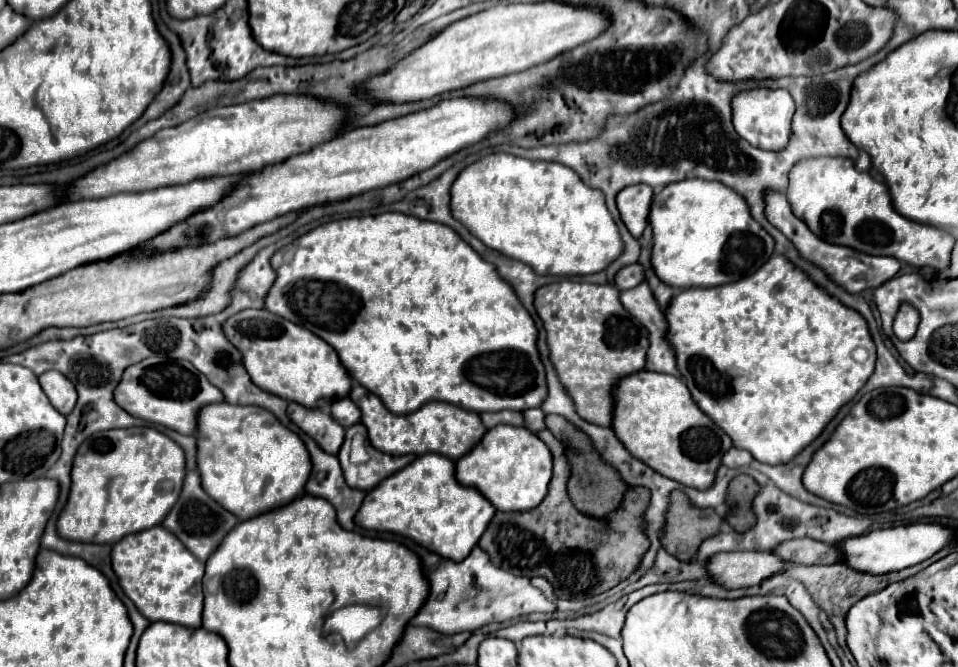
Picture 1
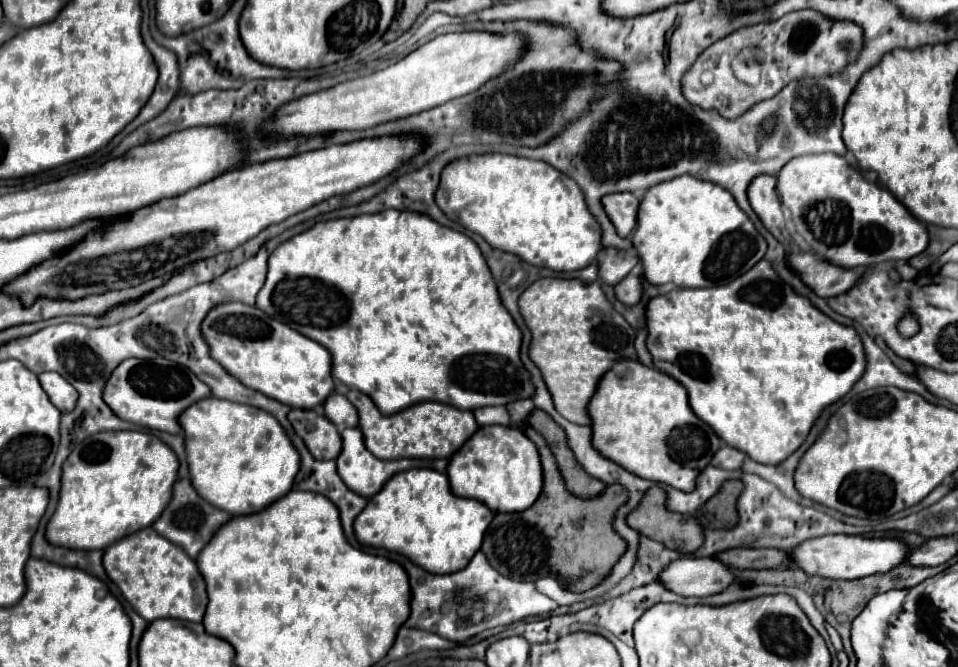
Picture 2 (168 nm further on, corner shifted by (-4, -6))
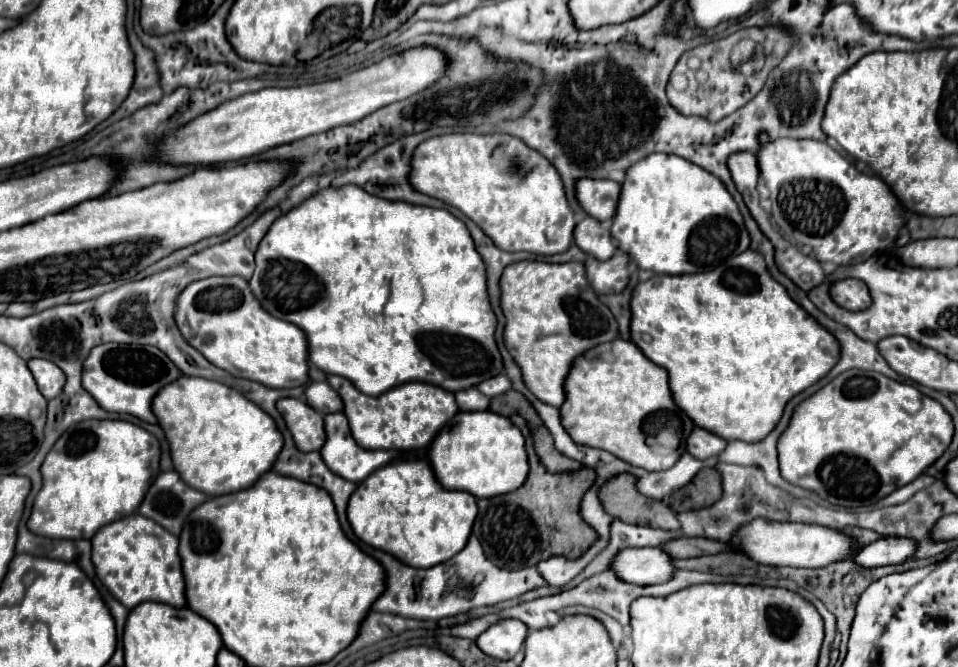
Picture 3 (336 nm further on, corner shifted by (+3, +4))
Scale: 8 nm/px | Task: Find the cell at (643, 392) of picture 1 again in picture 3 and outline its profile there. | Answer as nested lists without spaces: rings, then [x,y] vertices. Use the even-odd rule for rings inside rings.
[[[616,338],[614,342],[600,344],[594,350],[588,350],[580,358],[574,360],[568,378],[566,378],[566,402],[562,404],[562,426],[574,438],[574,442],[590,446],[590,448],[602,448],[616,458],[622,458],[630,462],[632,466],[644,468],[644,470],[664,470],[668,462],[674,462],[668,456],[654,454],[652,448],[646,444],[646,436],[642,432],[642,420],[658,410],[676,410],[676,404],[672,400],[672,392],[668,386],[668,372],[654,362],[650,362],[634,342]]]

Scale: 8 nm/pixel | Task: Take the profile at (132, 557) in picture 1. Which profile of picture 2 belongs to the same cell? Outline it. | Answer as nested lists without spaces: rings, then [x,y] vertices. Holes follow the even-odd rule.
[[[143,528],[111,544],[103,554],[103,566],[125,600],[147,622],[157,618],[179,618],[191,622],[203,620],[207,592],[195,560],[185,556],[183,548],[177,548],[177,544],[153,532],[153,528]]]

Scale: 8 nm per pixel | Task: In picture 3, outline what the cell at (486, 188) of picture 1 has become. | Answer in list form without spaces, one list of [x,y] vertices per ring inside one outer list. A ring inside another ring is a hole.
[[[446,134],[422,142],[414,150],[410,182],[422,194],[434,196],[476,222],[498,248],[506,252],[532,252],[542,256],[562,254],[574,242],[576,218],[568,206],[566,192],[558,170],[536,150],[528,148],[522,140],[508,134]]]

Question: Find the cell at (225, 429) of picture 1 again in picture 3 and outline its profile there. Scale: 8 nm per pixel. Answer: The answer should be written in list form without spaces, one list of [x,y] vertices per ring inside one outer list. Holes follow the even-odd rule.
[[[182,376],[160,390],[152,410],[170,442],[174,468],[188,486],[208,496],[222,496],[252,486],[262,474],[272,470],[282,452],[282,434],[274,420],[238,390],[214,380]]]

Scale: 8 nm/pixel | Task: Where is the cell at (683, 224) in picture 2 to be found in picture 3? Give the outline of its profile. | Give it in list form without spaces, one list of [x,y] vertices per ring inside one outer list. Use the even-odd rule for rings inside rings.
[[[652,154],[628,168],[622,184],[620,204],[616,216],[612,218],[612,236],[618,246],[636,260],[638,268],[652,270],[656,274],[706,272],[708,266],[714,266],[714,262],[738,256],[750,248],[750,236],[744,226],[744,218],[722,182],[700,166],[670,154]]]

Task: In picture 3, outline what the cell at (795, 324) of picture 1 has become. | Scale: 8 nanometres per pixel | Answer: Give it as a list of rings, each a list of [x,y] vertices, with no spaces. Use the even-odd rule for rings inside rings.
[[[746,250],[740,256],[728,258],[722,266],[718,266],[718,268],[714,268],[710,272],[682,274],[682,276],[660,276],[660,278],[652,276],[650,280],[640,282],[638,288],[634,288],[630,308],[632,308],[632,324],[630,324],[632,342],[644,352],[646,358],[650,358],[654,364],[668,370],[670,390],[672,390],[674,402],[694,420],[694,424],[722,436],[724,440],[762,442],[762,438],[766,434],[770,434],[770,430],[774,430],[774,426],[780,422],[780,416],[782,416],[784,406],[788,404],[788,400],[792,400],[792,396],[796,396],[798,392],[802,392],[808,386],[816,384],[818,380],[822,380],[834,368],[834,364],[840,360],[840,342],[822,324],[818,324],[818,320],[814,316],[810,316],[800,304],[796,304],[788,296],[786,288],[782,284],[778,284],[770,276],[770,272],[766,270],[762,254],[758,254],[754,250]]]

